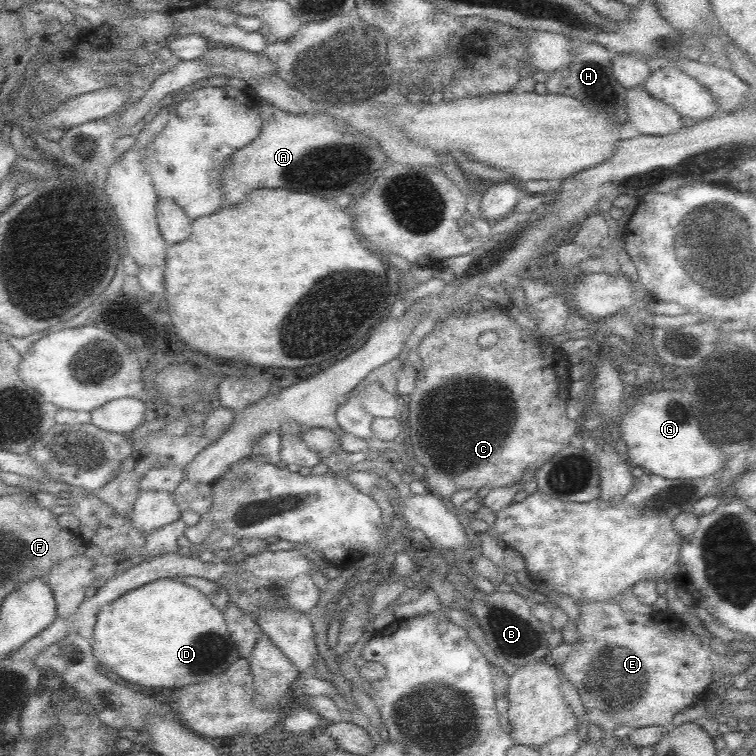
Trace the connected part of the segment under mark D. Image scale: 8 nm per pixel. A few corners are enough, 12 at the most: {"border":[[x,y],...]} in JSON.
{"border":[[173,578],[104,606],[90,654],[150,688],[242,657],[206,592]]}

